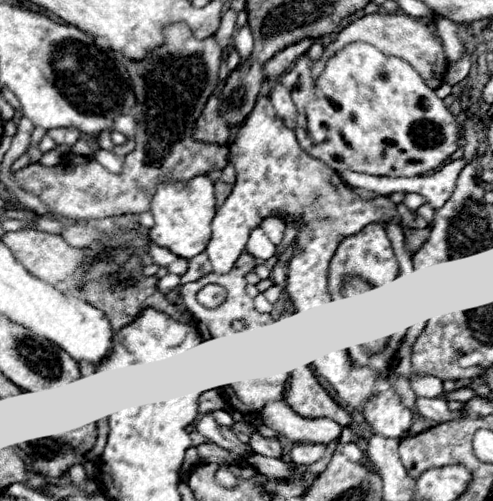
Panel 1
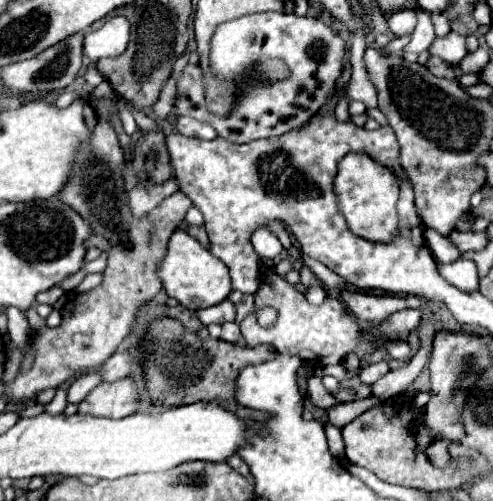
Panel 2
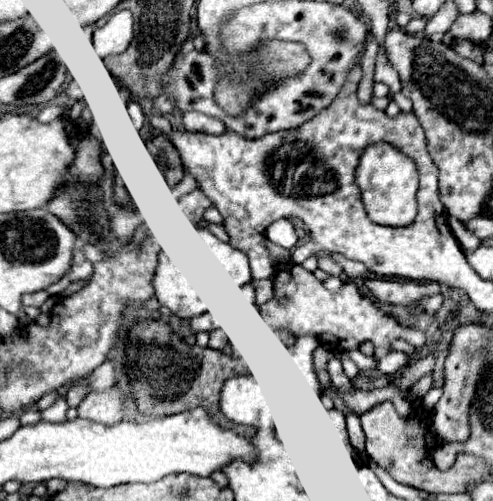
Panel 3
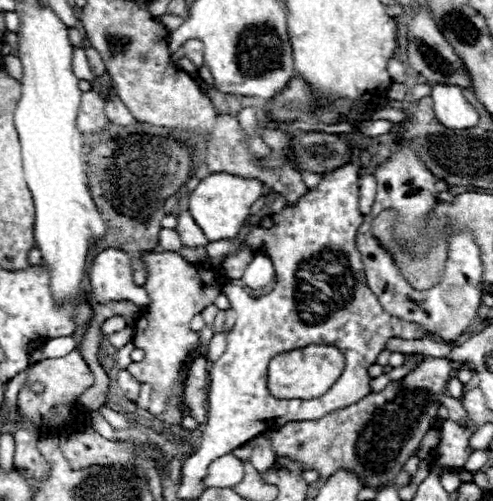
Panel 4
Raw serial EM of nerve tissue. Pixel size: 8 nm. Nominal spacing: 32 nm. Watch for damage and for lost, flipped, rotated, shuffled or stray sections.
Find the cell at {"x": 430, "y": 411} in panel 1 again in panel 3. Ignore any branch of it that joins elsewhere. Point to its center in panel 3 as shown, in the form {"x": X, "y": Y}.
{"x": 484, "y": 227}

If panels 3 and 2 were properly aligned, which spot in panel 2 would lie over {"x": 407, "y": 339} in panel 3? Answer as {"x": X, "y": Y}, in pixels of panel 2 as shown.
{"x": 390, "y": 350}

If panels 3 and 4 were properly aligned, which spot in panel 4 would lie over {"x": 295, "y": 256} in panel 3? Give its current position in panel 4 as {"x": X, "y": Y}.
{"x": 231, "y": 285}

